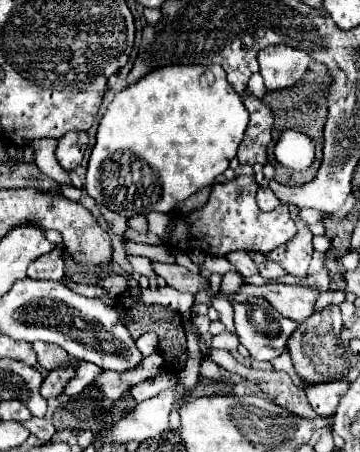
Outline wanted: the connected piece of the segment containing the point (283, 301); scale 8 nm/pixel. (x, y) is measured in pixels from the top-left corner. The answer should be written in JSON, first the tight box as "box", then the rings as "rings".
{"box":[229,283,321,323],"rings":[[[271,283],[263,287],[243,285],[239,287],[229,299],[231,301],[247,301],[251,295],[263,295],[283,317],[303,323],[315,311],[315,301],[321,295],[315,287],[305,285],[285,285],[285,283]]]}

